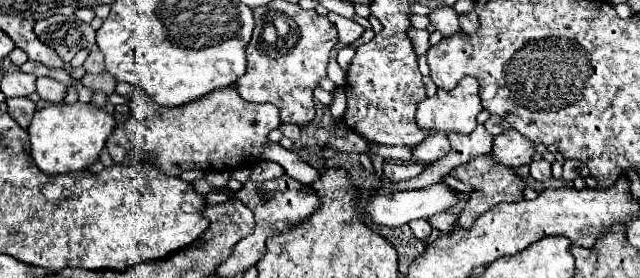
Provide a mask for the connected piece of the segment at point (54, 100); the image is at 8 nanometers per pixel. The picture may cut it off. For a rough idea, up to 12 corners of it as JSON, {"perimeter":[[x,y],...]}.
{"perimeter":[[37,78],[37,94],[61,104],[67,86],[51,78]]}

